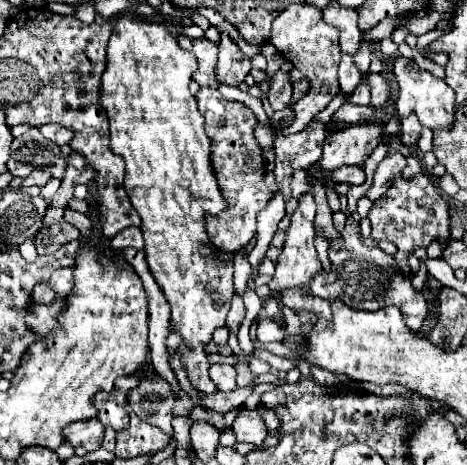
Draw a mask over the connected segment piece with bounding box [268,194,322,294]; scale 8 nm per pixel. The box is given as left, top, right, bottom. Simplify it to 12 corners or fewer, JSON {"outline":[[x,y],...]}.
{"outline":[[304,194],[292,214],[280,264],[268,288],[308,290],[320,272],[312,220]]}

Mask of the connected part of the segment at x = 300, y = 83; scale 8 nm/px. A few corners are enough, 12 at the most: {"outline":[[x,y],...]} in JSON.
{"outline":[[292,68],[292,100],[310,90],[310,82],[298,68]]}

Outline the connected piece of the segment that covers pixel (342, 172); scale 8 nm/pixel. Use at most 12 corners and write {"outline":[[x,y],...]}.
{"outline":[[360,166],[338,168],[334,182],[364,184],[366,174]]}

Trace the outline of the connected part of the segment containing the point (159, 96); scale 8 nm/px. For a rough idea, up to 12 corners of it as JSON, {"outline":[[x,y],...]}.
{"outline":[[114,20],[102,106],[144,254],[212,394],[232,260],[188,84],[196,58],[160,24]]}

